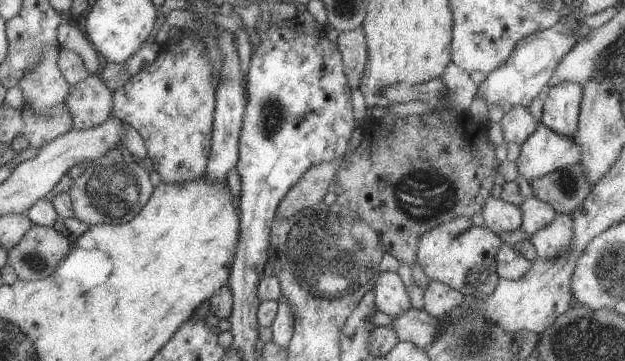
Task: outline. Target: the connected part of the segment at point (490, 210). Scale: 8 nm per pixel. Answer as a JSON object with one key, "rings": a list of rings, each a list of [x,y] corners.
{"rings":[[[489,196],[483,204],[481,215],[488,230],[493,233],[512,232],[520,226],[521,210],[500,197]]]}

